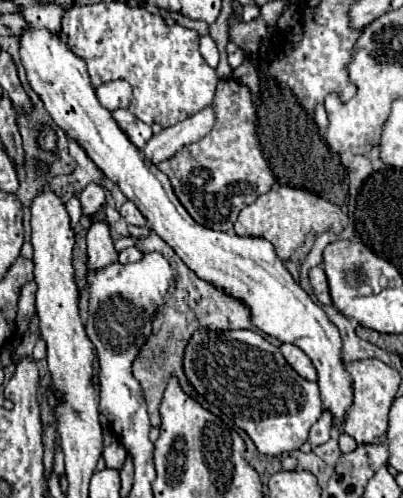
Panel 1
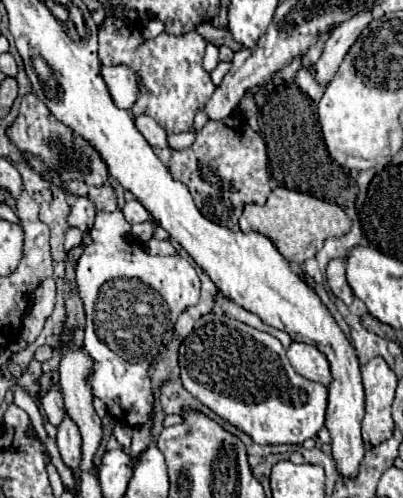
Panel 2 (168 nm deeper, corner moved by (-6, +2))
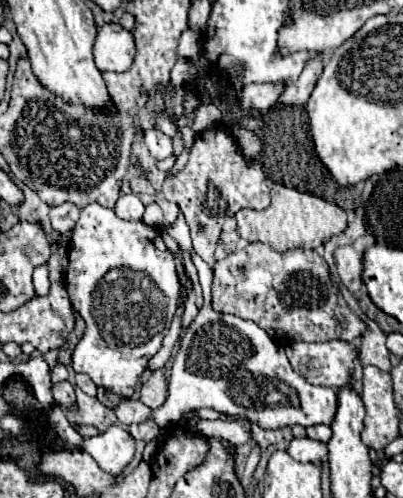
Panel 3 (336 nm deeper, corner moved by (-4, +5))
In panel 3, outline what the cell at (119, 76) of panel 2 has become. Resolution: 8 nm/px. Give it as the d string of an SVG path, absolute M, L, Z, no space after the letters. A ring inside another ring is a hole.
M106 23L98 27L94 41L94 61L100 71L124 73L130 69L136 55L134 37L118 23Z

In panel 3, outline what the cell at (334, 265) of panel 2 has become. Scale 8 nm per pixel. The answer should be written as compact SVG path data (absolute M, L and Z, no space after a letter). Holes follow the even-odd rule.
M352 245L338 247L334 253L338 275L342 283L352 291L358 293L362 287L362 271L364 271L364 253L356 251Z

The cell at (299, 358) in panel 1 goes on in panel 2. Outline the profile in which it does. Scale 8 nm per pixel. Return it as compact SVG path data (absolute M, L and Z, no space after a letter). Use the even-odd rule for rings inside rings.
M292 342L288 348L288 358L300 376L312 382L320 382L324 386L332 382L328 360L318 348L304 344L304 342Z

